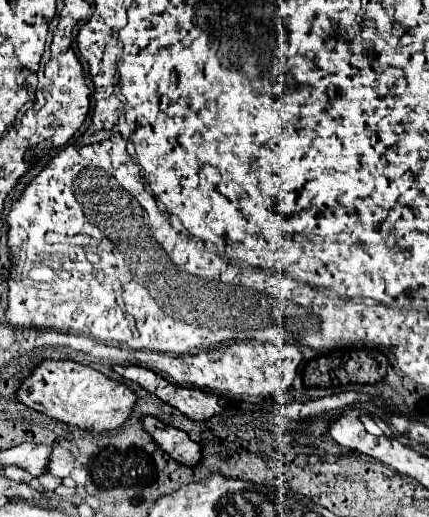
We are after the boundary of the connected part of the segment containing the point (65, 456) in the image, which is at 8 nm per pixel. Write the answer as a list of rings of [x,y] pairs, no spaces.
[[[55,446],[51,456],[49,456],[49,468],[45,470],[45,474],[57,476],[57,478],[65,478],[69,476],[69,472],[77,466],[73,454],[61,446]]]

